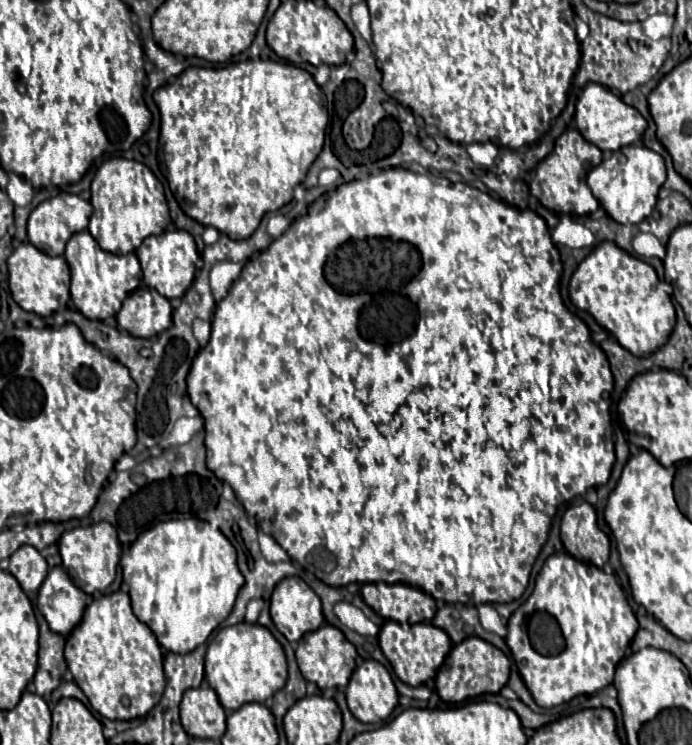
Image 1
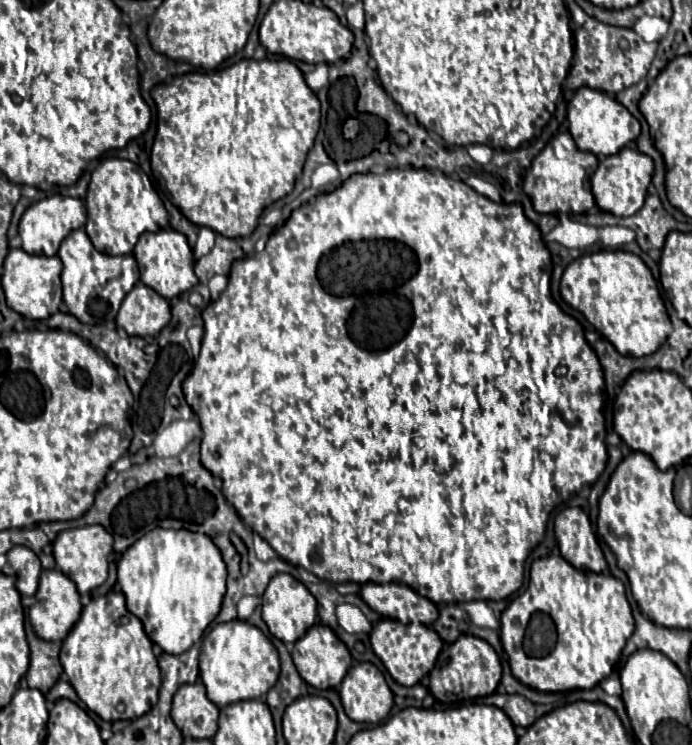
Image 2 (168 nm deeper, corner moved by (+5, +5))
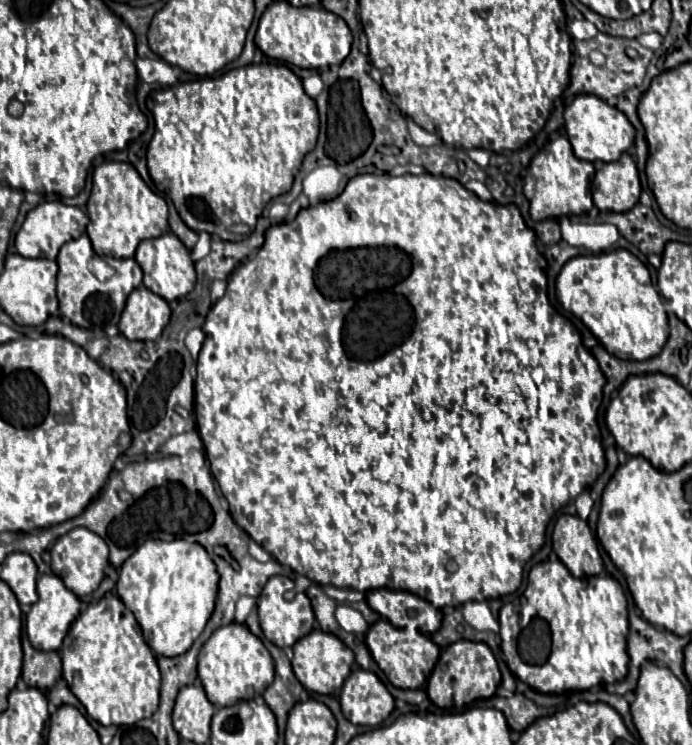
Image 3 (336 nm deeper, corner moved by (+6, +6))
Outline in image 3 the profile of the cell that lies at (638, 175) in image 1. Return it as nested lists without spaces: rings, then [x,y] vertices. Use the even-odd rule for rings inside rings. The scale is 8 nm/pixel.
[[[622,153],[618,161],[602,163],[592,183],[592,199],[600,211],[626,213],[640,197],[640,177],[634,159]]]

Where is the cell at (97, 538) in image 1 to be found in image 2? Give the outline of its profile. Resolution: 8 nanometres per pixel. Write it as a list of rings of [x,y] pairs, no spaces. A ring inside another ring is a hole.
[[[83,526],[83,528],[63,530],[53,542],[53,556],[57,568],[75,582],[79,594],[91,592],[107,580],[107,568],[109,568],[107,558],[111,552],[113,552],[113,538],[103,526]]]

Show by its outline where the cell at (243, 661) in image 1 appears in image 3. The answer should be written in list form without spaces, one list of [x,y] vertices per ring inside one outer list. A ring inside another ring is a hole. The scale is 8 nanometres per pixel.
[[[230,623],[218,627],[202,645],[198,655],[198,679],[210,703],[226,707],[234,701],[248,701],[262,695],[266,685],[274,681],[274,661],[264,643],[246,625]]]

